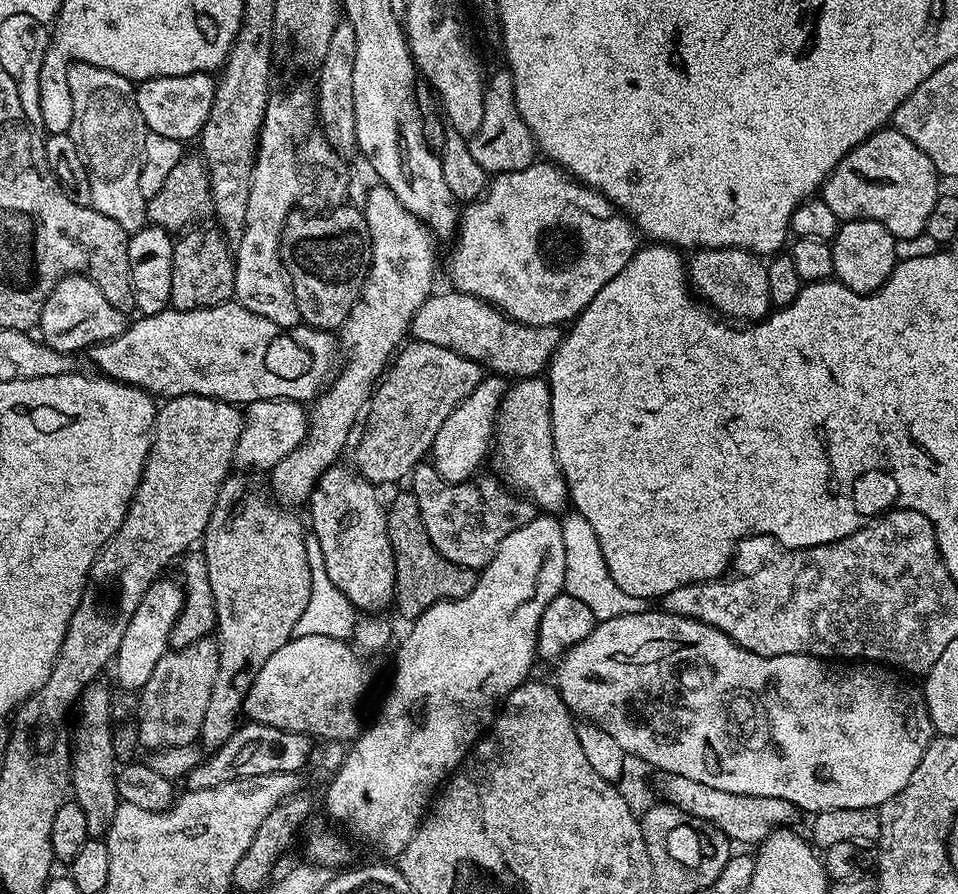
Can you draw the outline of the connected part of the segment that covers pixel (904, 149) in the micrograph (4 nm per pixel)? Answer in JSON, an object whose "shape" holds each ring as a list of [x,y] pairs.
{"shape":[[[885,126],[838,162],[822,185],[822,198],[842,222],[873,220],[882,222],[897,240],[914,238],[925,235],[924,227],[938,195],[936,180],[938,173],[930,158],[906,134]]]}

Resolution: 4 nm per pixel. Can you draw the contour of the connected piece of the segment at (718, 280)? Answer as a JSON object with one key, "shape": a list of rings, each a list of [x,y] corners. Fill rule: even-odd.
{"shape":[[[697,248],[687,257],[686,271],[691,291],[721,317],[740,320],[736,322],[759,322],[773,307],[770,282],[766,282],[767,263],[745,248]]]}

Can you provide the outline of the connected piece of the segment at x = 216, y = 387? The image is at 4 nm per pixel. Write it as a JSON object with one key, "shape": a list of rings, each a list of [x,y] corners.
{"shape":[[[229,302],[217,308],[189,312],[169,310],[153,316],[140,316],[133,324],[131,321],[118,338],[93,344],[90,355],[107,379],[142,388],[156,398],[209,396],[237,406],[247,406],[259,400],[312,402],[329,383],[332,359],[338,356],[338,344],[331,331],[309,327],[303,331],[304,348],[292,334],[272,336],[274,325],[269,320],[246,310],[239,302]]]}

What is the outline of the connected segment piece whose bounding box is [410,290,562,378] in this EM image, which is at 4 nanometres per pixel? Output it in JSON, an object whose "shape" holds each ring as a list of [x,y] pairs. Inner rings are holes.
{"shape":[[[447,291],[441,296],[433,294],[426,302],[422,302],[412,318],[412,340],[434,342],[434,346],[454,350],[500,376],[536,378],[547,369],[560,347],[562,332],[559,327],[519,324],[517,320],[504,315],[495,304],[488,304],[476,296],[467,296],[464,292]]]}

